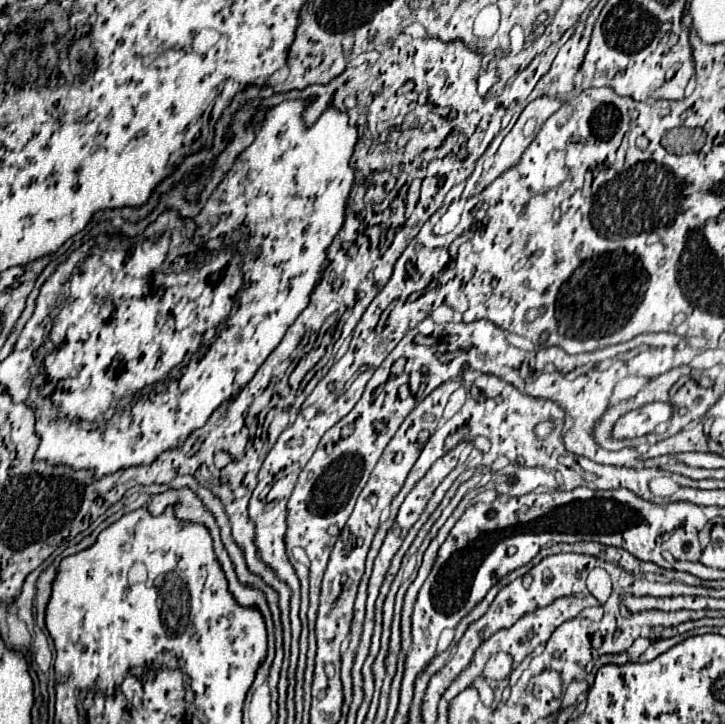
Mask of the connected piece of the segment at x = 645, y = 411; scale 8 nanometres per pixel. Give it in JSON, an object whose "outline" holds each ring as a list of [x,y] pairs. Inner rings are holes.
{"outline":[[[649,403],[635,411],[625,413],[615,421],[611,437],[615,439],[633,439],[651,433],[657,423],[663,423],[671,417],[671,405],[669,403]]]}

